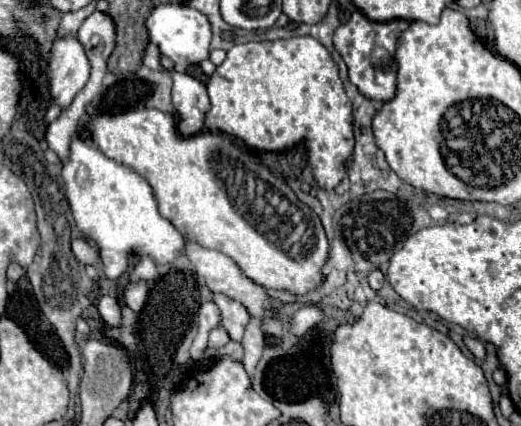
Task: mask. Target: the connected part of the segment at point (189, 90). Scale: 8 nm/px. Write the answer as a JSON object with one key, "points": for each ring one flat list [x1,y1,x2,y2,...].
{"points":[[170,72,170,74,172,74,172,80,174,80,172,104,174,104,174,110,176,110,178,120,180,120,178,130,182,130,182,134,196,134,196,132,202,130,204,116,210,110,210,98,208,98,206,86,190,74,180,74,180,72]]}

